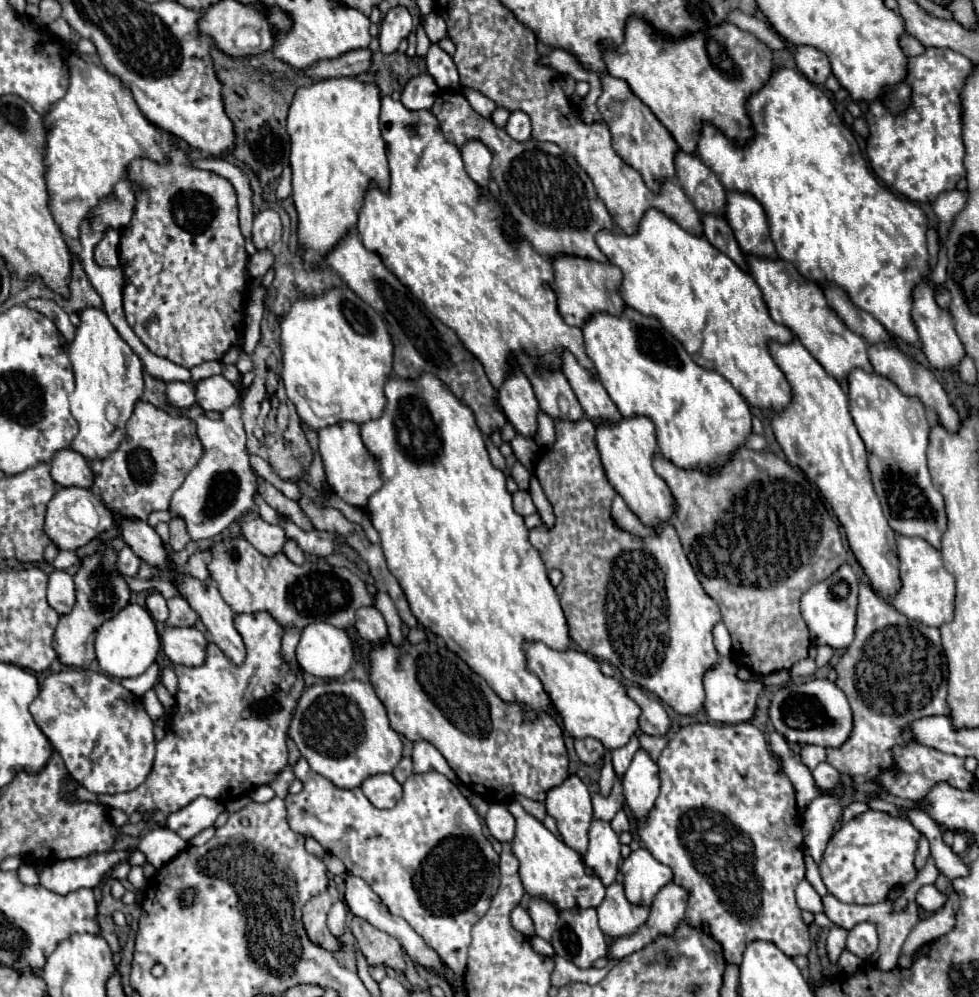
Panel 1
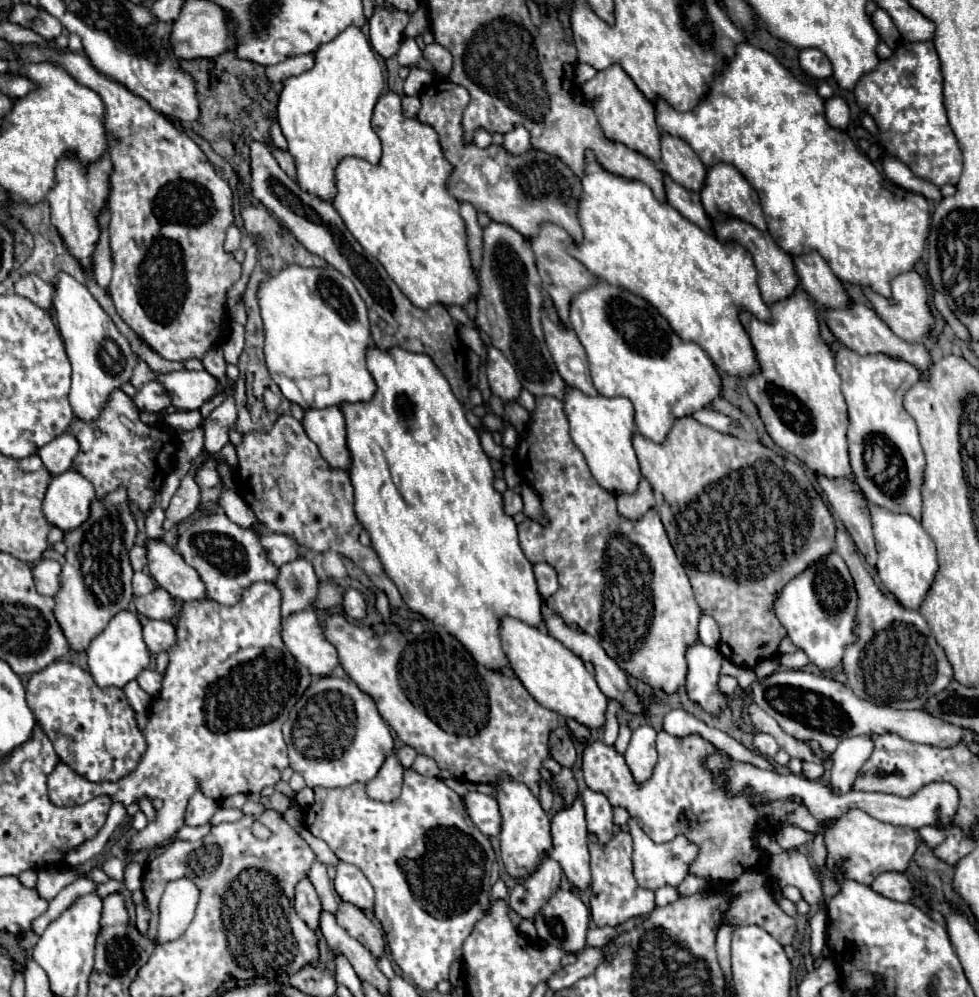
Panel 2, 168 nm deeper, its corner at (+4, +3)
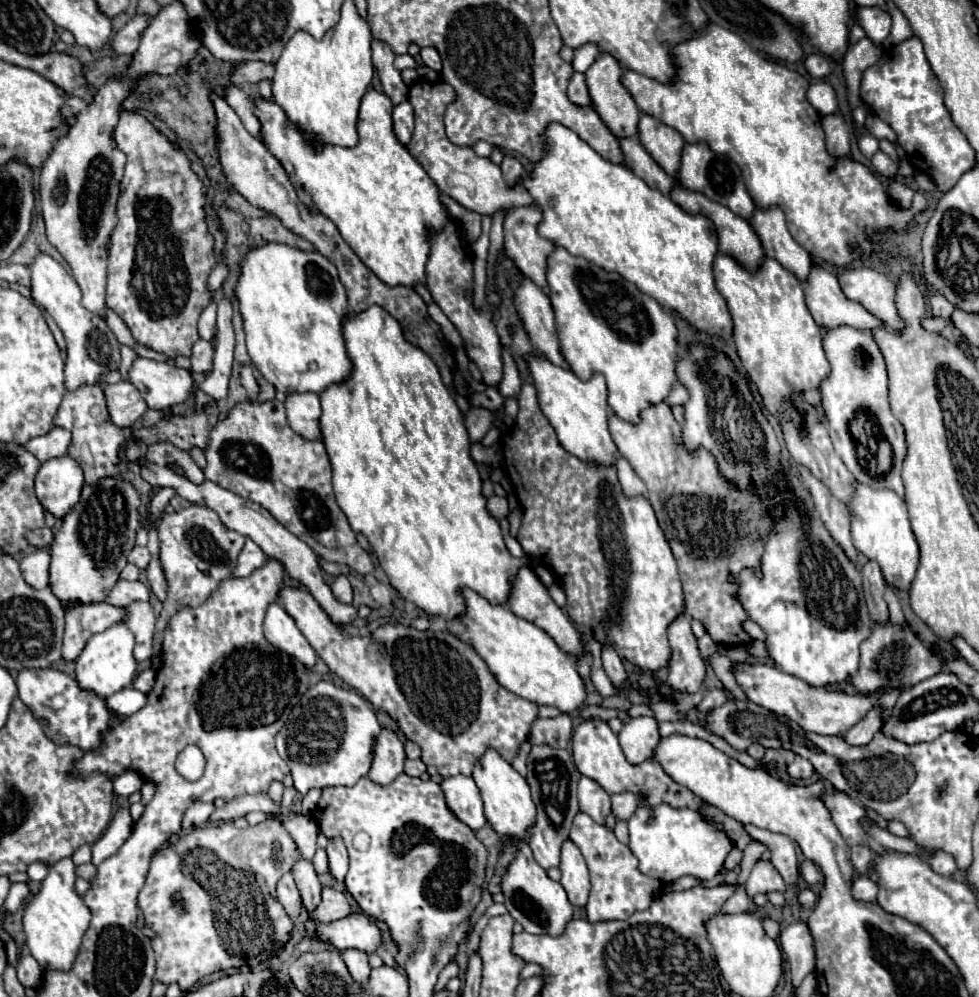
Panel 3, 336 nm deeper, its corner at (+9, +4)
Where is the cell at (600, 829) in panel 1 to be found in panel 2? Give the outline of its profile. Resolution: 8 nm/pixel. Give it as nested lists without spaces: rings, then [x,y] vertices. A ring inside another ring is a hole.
[[[586,788],[582,792],[582,804],[586,810],[588,830],[598,836],[600,842],[608,842],[612,838],[612,806],[602,792]]]

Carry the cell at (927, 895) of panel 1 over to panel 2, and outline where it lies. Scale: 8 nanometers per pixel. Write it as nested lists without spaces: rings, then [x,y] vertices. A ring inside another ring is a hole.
[[[884,872],[882,876],[878,876],[874,880],[874,884],[870,888],[874,888],[874,892],[878,892],[890,900],[896,900],[896,902],[910,902],[914,896],[910,878],[900,872]]]

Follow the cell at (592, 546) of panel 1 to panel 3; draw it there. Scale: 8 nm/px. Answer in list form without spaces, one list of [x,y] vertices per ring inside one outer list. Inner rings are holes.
[[[529,381],[521,387],[517,421],[503,437],[505,465],[523,507],[523,523],[517,541],[529,557],[545,563],[557,573],[559,585],[567,595],[567,615],[577,627],[589,629],[597,643],[613,647],[621,659],[627,659],[643,673],[655,673],[667,667],[671,659],[667,629],[685,611],[685,597],[671,547],[649,501],[645,497],[625,499],[615,467],[593,467],[567,453],[543,415],[537,389]]]

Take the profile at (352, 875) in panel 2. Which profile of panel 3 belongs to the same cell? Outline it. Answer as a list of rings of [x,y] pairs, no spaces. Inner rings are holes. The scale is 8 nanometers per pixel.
[[[329,839],[327,843],[327,855],[329,855],[329,869],[331,875],[343,885],[345,883],[345,875],[349,871],[349,857],[347,857],[347,849],[341,843],[341,839]]]

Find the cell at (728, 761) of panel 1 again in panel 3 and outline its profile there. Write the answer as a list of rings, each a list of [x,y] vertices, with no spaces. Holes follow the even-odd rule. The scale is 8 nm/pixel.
[[[587,719],[575,729],[575,733],[573,733],[573,759],[575,759],[575,765],[577,765],[579,773],[593,779],[593,781],[597,781],[609,795],[633,791],[635,795],[641,795],[641,805],[647,807],[647,809],[655,809],[661,803],[667,803],[667,805],[677,807],[677,809],[687,807],[687,809],[693,809],[697,813],[701,813],[701,817],[707,823],[711,823],[715,829],[723,831],[721,823],[717,823],[713,817],[709,817],[701,811],[701,805],[705,805],[705,801],[699,795],[695,795],[693,791],[689,791],[687,787],[681,787],[679,783],[675,783],[663,771],[663,767],[657,763],[655,757],[649,757],[647,761],[643,761],[639,765],[629,765],[625,761],[625,755],[623,755],[621,747],[619,747],[617,735],[609,729],[607,721],[603,721],[603,719]]]

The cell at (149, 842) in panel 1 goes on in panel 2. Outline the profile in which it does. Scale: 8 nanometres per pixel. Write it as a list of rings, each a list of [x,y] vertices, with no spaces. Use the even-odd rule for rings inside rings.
[[[58,866],[42,868],[40,874],[38,874],[36,892],[38,892],[40,898],[52,900],[64,886],[68,886],[76,878],[80,878],[80,874],[76,874],[76,872],[68,870],[68,868],[58,868]]]

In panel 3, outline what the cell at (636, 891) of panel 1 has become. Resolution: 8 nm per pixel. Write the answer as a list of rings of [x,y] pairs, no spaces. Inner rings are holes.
[[[663,803],[657,809],[639,807],[629,825],[629,849],[639,859],[639,871],[643,875],[655,877],[663,883],[671,883],[683,875],[693,875],[697,879],[713,879],[727,853],[733,849],[733,843],[723,831],[715,831],[697,811],[691,809],[673,809]],[[653,817],[653,821],[649,821]]]

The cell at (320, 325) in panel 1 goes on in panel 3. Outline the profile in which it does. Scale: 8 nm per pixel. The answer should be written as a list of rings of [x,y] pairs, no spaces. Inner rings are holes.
[[[281,243],[253,249],[243,259],[235,293],[243,315],[249,357],[277,390],[285,393],[296,391],[301,373],[311,373],[311,391],[323,391],[331,385],[345,383],[351,377],[353,363],[343,339],[343,321],[349,315],[347,291],[339,279],[337,267],[319,251],[299,251]]]

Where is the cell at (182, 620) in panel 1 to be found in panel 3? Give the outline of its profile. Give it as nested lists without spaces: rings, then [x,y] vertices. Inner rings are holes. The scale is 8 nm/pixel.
[[[119,581],[113,591],[107,597],[107,603],[117,605],[117,607],[127,607],[135,601],[149,601],[151,597],[151,589],[147,585],[143,585],[141,581]]]

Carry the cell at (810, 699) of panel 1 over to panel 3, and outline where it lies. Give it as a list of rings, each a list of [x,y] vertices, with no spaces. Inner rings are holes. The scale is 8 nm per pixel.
[[[737,663],[735,675],[749,701],[753,701],[759,707],[765,707],[767,711],[773,711],[777,715],[795,721],[805,731],[819,735],[845,735],[845,731],[857,725],[873,707],[881,707],[883,709],[881,717],[883,721],[887,721],[893,713],[895,701],[899,699],[899,691],[889,691],[881,695],[847,695],[845,691],[813,687],[807,685],[803,679],[785,673],[775,665],[765,665],[765,663],[755,663],[755,665]]]

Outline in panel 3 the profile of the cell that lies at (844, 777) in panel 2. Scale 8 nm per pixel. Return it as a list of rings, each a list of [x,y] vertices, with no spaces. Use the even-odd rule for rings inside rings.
[[[873,709],[861,723],[857,723],[855,727],[851,727],[847,731],[845,741],[849,745],[867,745],[873,739],[873,735],[881,729],[881,725],[883,725],[881,713],[879,713],[879,709]]]

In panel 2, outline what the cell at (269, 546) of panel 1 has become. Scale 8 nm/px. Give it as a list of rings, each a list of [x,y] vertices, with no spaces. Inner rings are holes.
[[[222,486],[222,496],[218,498],[218,506],[226,512],[226,516],[236,522],[242,528],[250,528],[256,522],[254,512],[250,510],[250,506],[240,498],[240,494],[236,490],[230,490],[226,486]]]

